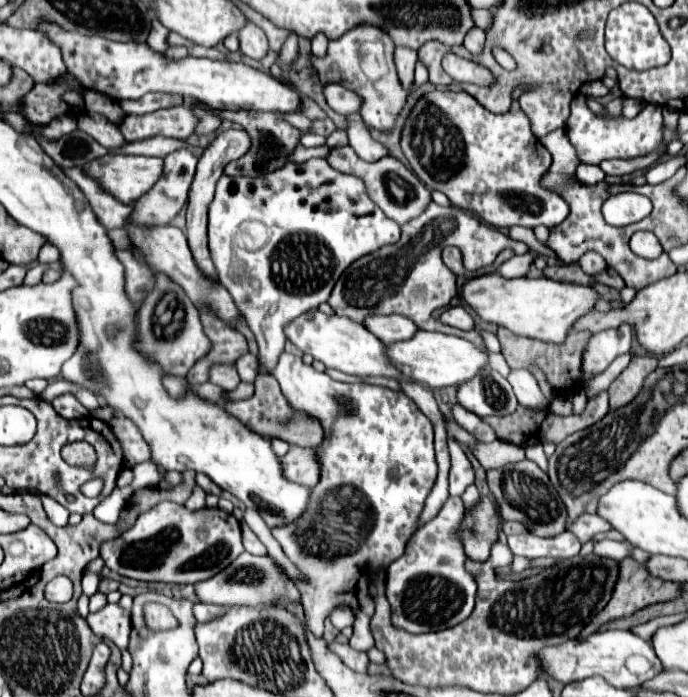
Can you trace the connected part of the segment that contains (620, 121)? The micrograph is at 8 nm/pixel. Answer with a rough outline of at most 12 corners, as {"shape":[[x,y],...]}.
{"shape":[[580,94],[566,134],[580,162],[662,148],[662,108],[600,118]]}

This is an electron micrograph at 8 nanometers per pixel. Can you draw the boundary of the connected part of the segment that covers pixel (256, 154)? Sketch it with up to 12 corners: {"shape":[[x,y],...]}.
{"shape":[[218,110],[240,124],[250,150],[228,176],[280,170],[300,144],[300,130],[278,114]]}

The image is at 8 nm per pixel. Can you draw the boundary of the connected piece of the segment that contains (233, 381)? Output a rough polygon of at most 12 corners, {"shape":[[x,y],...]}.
{"shape":[[214,364],[208,382],[234,390],[240,376],[234,364]]}

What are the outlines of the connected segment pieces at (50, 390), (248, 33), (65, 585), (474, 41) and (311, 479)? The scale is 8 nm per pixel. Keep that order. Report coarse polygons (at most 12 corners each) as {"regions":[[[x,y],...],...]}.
{"regions":[[[52,380],[38,396],[52,402],[56,396],[74,392],[78,386],[64,380]],[[248,22],[240,50],[254,60],[270,50],[264,30]],[[56,576],[44,588],[48,602],[72,598],[72,582]],[[475,26],[466,34],[465,48],[472,54],[482,52],[485,33]],[[290,446],[284,476],[306,486],[320,480],[314,448]]]}

